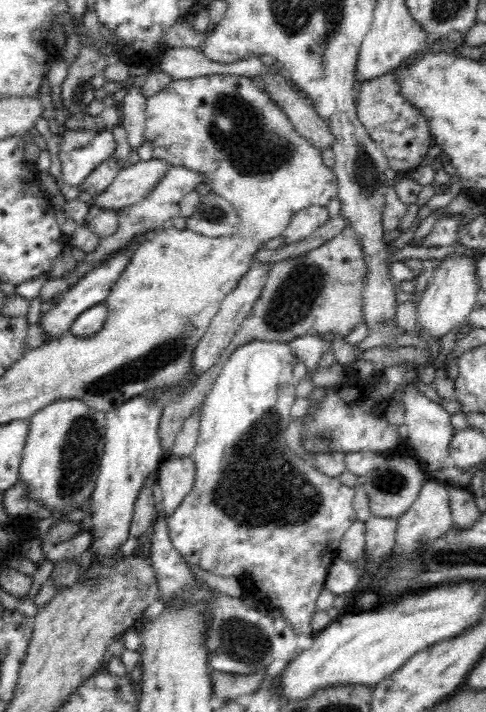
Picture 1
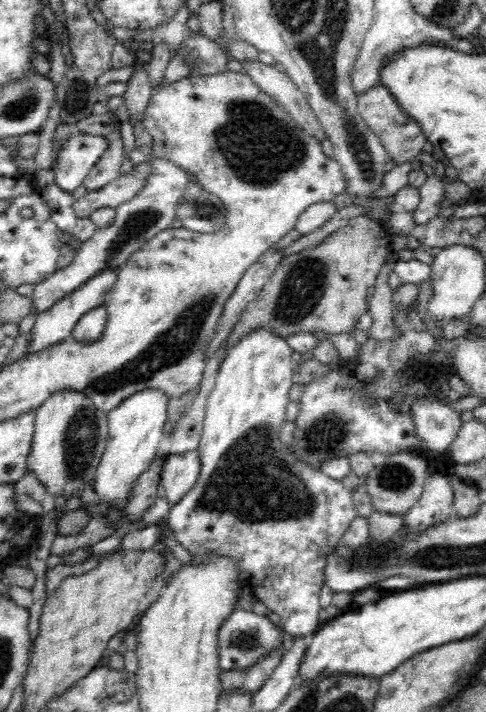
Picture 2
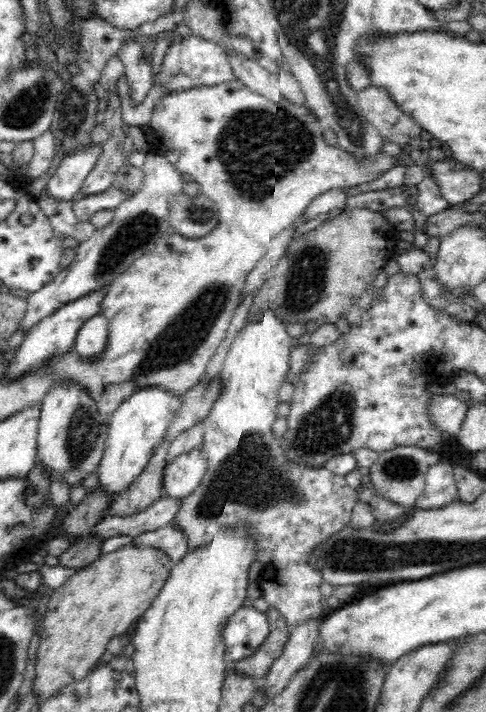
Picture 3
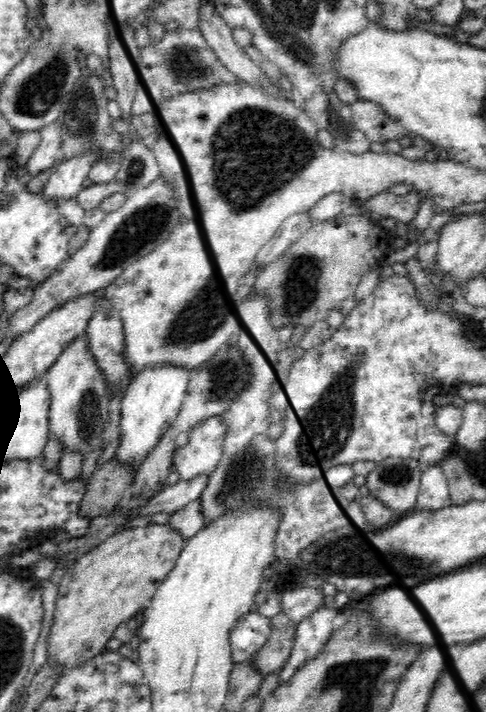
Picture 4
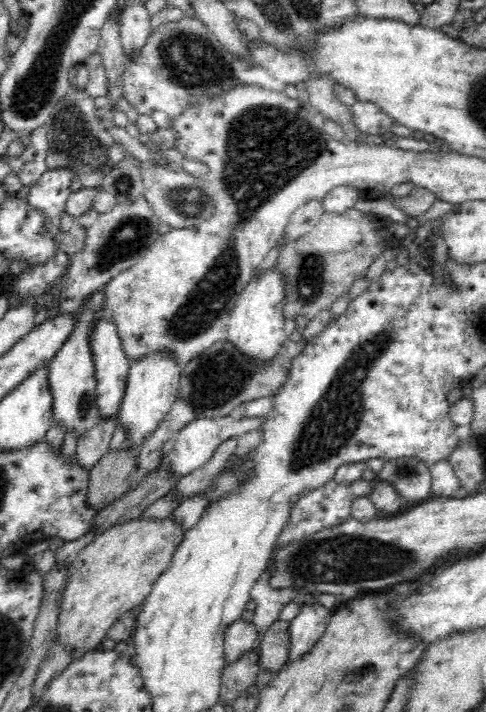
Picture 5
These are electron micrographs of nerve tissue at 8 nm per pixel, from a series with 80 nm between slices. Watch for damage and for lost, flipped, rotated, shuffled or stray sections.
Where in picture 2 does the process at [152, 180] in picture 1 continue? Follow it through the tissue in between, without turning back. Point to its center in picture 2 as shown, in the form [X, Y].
[126, 187]

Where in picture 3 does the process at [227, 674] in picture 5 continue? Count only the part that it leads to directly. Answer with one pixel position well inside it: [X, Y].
[237, 691]

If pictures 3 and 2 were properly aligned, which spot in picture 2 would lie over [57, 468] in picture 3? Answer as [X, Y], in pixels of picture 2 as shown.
[58, 462]

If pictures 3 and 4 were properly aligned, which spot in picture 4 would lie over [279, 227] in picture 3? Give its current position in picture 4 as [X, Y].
[270, 237]

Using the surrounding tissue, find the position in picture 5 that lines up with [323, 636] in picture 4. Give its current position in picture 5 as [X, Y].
[314, 640]

